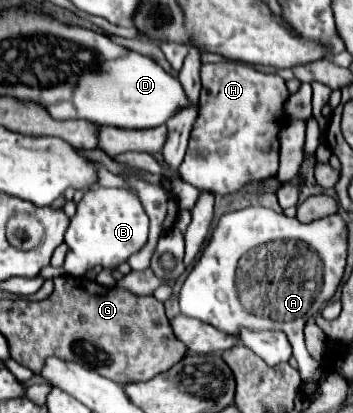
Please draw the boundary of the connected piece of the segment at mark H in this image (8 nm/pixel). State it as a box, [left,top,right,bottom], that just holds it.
[178,62,289,194]

